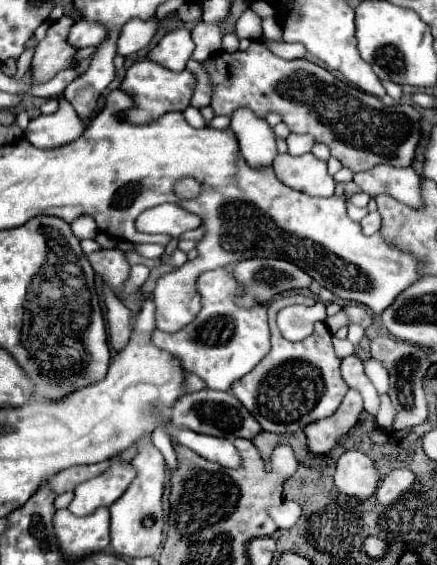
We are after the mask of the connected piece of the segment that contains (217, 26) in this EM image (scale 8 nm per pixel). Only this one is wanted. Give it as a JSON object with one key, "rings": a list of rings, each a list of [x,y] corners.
{"rings":[[[224,16],[220,22],[198,22],[192,30],[192,40],[196,44],[194,52],[192,52],[192,60],[206,60],[208,56],[212,56],[214,52],[218,52],[222,48],[222,38],[224,38],[224,30],[222,24],[226,22],[228,16]]]}

